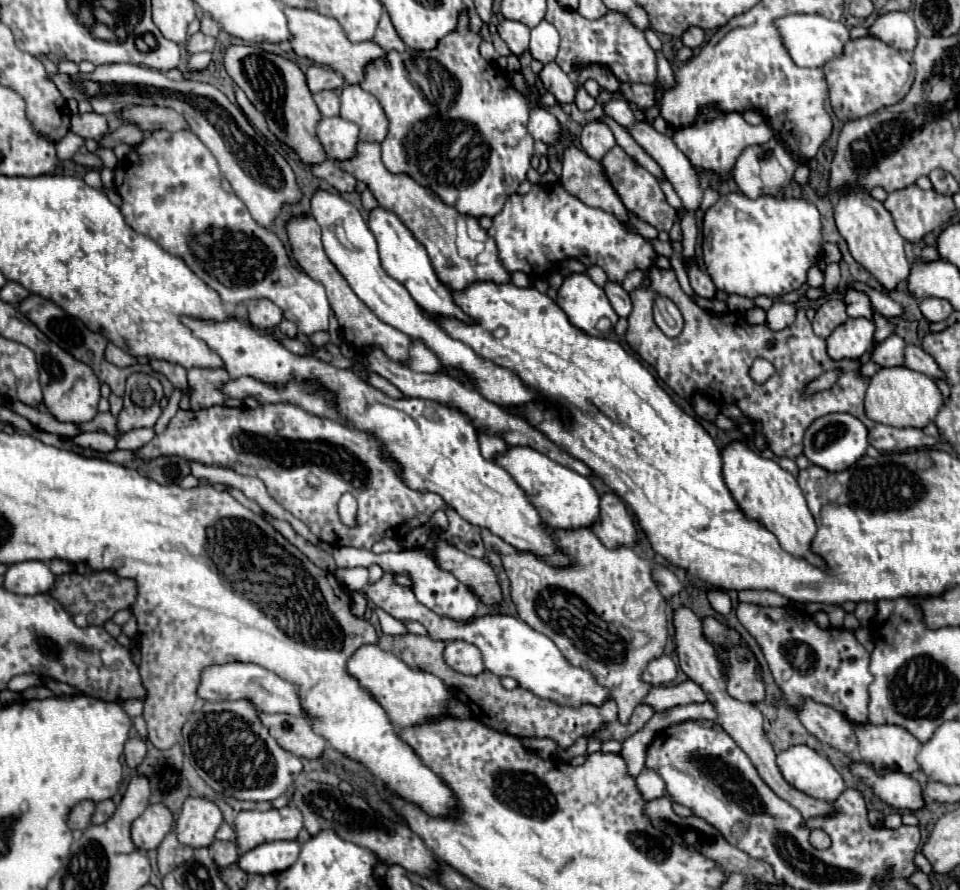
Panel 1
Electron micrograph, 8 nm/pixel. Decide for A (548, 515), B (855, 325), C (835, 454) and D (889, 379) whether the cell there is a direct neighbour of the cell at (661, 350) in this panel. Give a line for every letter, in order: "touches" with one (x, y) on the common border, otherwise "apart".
A: apart
B: touches (835, 359)
C: touches (837, 412)
D: touches (879, 421)

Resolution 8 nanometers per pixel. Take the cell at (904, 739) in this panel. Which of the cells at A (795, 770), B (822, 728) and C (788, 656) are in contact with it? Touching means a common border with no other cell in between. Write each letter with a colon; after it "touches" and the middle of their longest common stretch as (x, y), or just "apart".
A: apart
B: touches (854, 736)
C: touches (859, 723)

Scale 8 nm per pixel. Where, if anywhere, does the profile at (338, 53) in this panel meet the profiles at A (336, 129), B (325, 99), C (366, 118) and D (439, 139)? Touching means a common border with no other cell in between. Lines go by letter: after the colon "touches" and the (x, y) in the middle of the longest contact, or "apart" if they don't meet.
A: apart
B: apart
C: touches (352, 83)
D: touches (371, 63)

